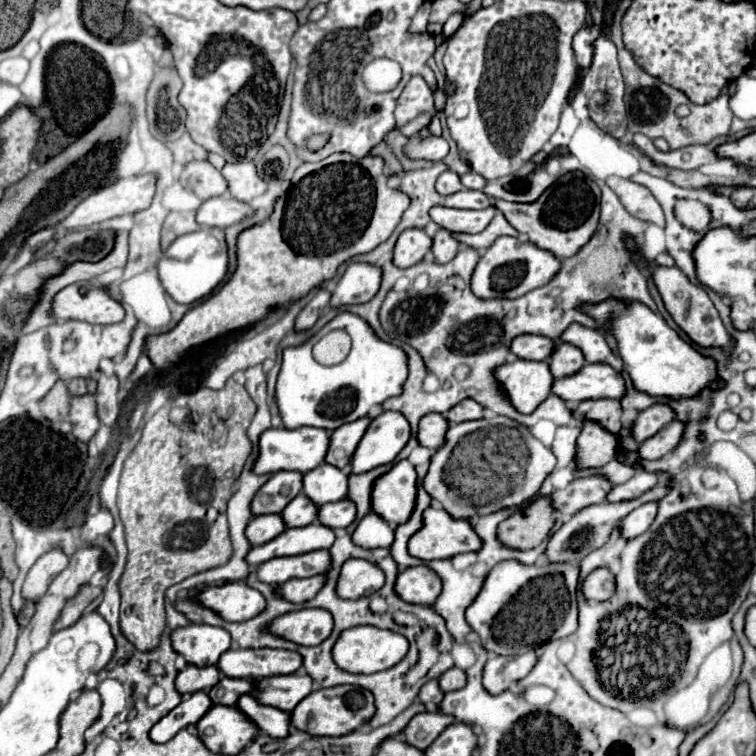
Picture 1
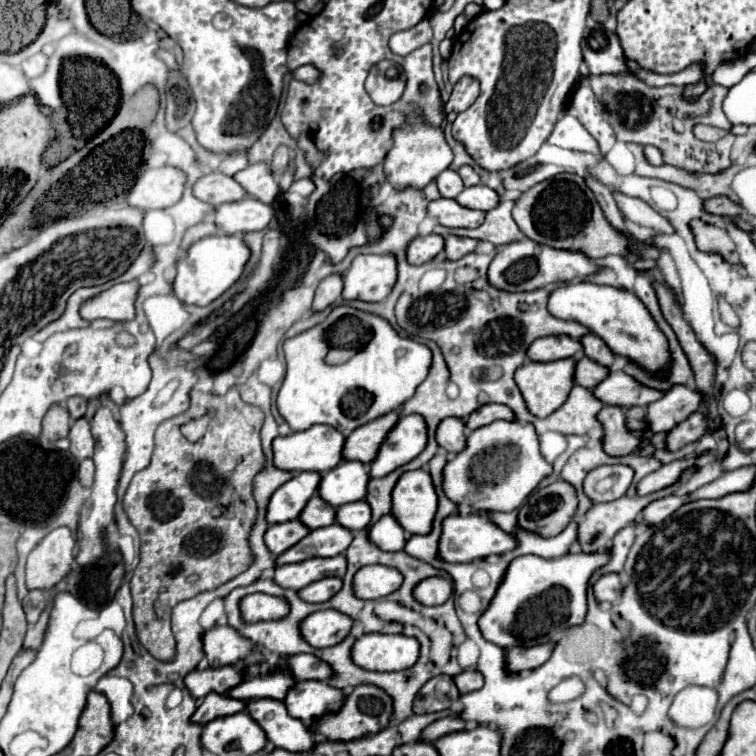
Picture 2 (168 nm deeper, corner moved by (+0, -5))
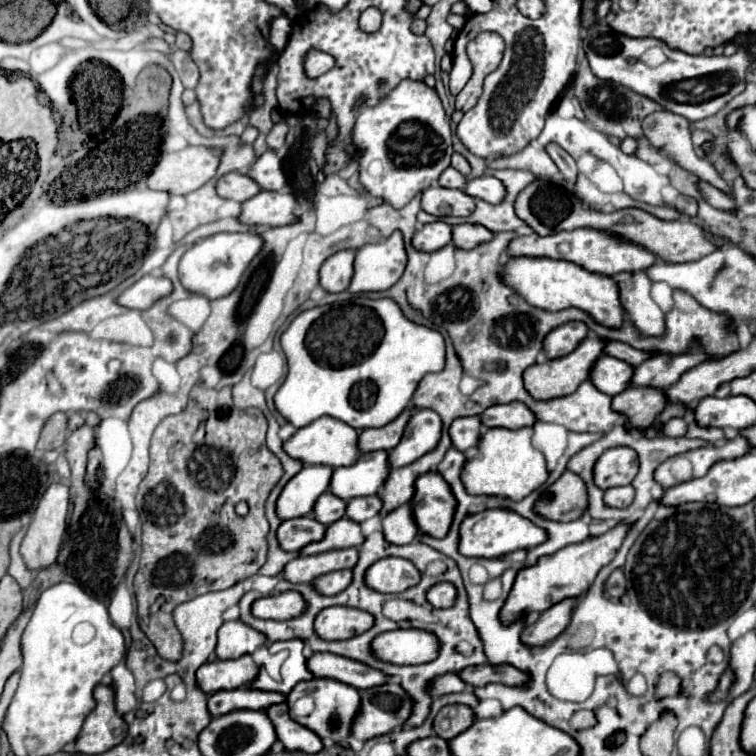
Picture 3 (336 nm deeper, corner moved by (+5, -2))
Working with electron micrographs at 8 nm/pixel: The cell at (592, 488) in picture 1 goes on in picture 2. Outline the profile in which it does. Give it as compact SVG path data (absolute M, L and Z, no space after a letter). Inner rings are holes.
M598 466L584 478L584 494L594 502L612 502L626 494L632 482L632 470L628 466Z

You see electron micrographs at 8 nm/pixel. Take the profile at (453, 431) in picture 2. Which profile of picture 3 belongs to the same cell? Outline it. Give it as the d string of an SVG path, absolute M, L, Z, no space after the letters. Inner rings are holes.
M461 417L461 419L453 421L449 433L451 433L453 447L459 451L467 451L479 443L483 425L481 425L479 417Z

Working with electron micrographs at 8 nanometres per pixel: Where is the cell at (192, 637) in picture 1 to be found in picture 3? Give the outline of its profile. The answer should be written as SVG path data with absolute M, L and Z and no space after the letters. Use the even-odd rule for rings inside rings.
M225 621L219 629L215 653L219 659L237 659L263 645L267 645L267 637L261 631L245 625L243 621Z

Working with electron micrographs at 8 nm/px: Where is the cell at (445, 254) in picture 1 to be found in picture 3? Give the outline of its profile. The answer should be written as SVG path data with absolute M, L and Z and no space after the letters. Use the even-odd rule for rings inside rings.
M463 223L463 225L455 225L453 227L453 243L459 249L475 249L477 245L491 241L495 235L483 227L483 225L475 225L475 223Z

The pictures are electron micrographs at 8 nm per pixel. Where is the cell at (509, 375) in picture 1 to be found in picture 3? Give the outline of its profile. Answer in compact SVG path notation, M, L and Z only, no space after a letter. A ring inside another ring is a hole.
M603 337L583 339L583 341L579 343L579 347L577 347L573 353L569 353L569 355L565 355L565 357L559 357L559 359L551 359L551 363L537 363L537 365L529 367L529 369L523 373L527 391L529 391L535 399L553 399L553 397L561 397L561 395L573 393L583 381L589 379L595 361L603 355L603 345L605 345L605 343L607 343L607 341L605 341Z

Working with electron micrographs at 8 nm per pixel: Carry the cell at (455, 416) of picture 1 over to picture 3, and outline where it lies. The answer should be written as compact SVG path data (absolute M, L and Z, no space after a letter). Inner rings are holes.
M513 401L507 405L493 405L483 415L481 421L485 427L507 427L507 429L521 429L527 425L535 425L535 413L521 403Z

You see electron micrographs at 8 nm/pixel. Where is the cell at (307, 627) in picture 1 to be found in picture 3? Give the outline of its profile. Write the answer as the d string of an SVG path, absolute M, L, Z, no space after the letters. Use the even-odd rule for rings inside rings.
M327 607L315 619L315 631L321 639L339 641L365 633L373 625L371 613L355 607Z

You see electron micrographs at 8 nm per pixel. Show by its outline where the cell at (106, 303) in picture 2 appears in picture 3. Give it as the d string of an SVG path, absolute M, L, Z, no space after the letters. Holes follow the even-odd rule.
M145 275L143 279L139 279L135 285L131 285L119 295L119 303L129 309L143 311L149 309L159 299L171 295L171 291L173 291L173 283L167 277Z

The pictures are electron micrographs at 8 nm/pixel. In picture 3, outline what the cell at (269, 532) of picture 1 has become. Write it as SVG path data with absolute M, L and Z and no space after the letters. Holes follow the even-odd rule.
M305 515L283 521L277 531L277 539L285 551L301 551L305 545L321 541L325 537L325 531L327 527L323 523L315 521L315 517Z

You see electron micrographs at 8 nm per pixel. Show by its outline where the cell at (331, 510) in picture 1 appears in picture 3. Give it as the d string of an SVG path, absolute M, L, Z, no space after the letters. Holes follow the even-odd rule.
M379 495L375 497L355 497L347 503L347 517L361 523L365 519L375 517L383 507L383 501Z

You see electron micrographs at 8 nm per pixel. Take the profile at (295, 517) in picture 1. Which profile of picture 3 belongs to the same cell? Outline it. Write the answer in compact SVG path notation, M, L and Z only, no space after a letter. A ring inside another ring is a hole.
M325 491L313 509L313 515L319 523L323 525L331 525L335 521L339 521L341 517L345 517L345 509L347 509L347 501L335 497L331 491Z

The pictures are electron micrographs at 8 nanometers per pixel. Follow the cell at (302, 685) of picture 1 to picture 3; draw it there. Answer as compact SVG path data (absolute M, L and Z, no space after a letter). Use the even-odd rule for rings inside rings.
M315 677L311 681L301 681L299 685L295 685L295 689L287 695L287 705L293 709L295 701L303 695L309 695L313 697L315 701L315 709L309 717L297 717L293 715L293 719L297 723L301 723L303 727L315 731L321 739L331 739L335 745L341 745L341 747L349 747L347 743L347 737L351 735L351 725L353 725L353 719L355 715L359 713L359 707L361 707L361 695L355 687L347 685L347 683L341 683L341 681L335 681L335 679L325 679L325 677Z

